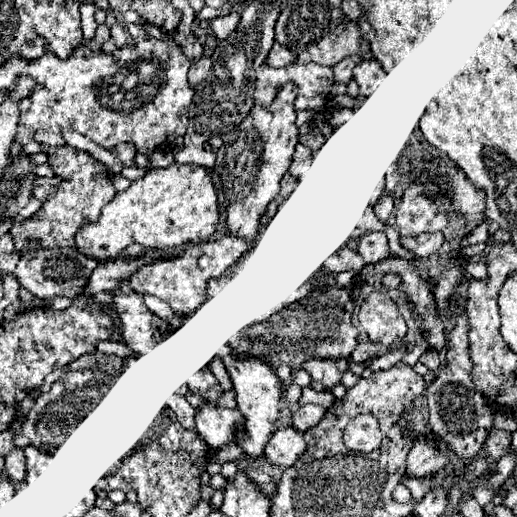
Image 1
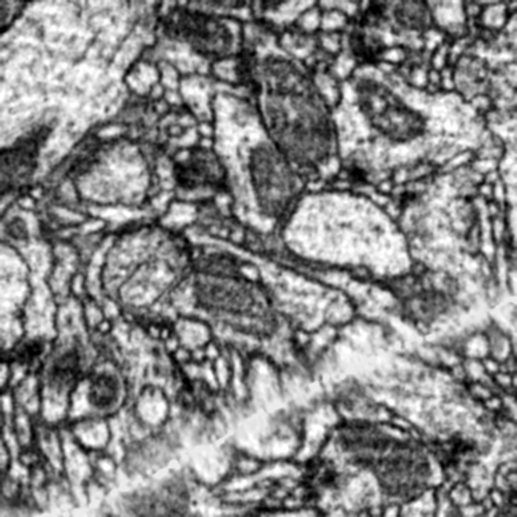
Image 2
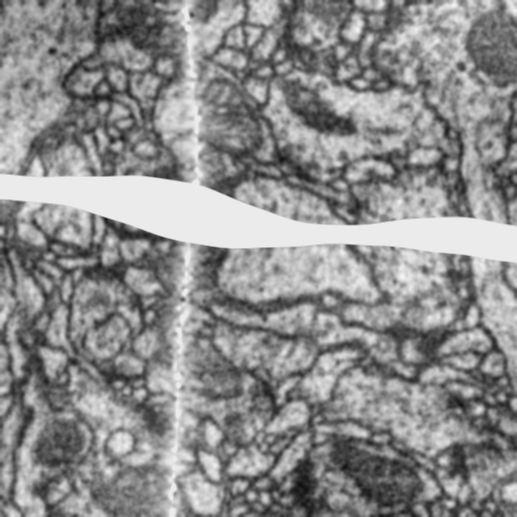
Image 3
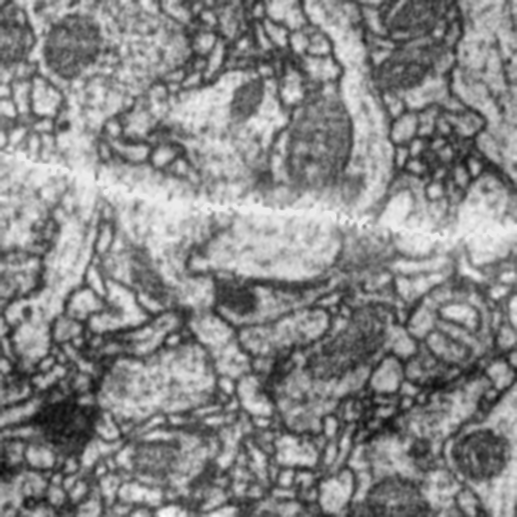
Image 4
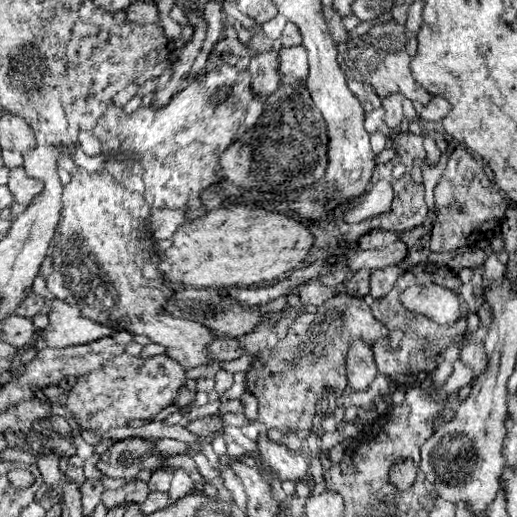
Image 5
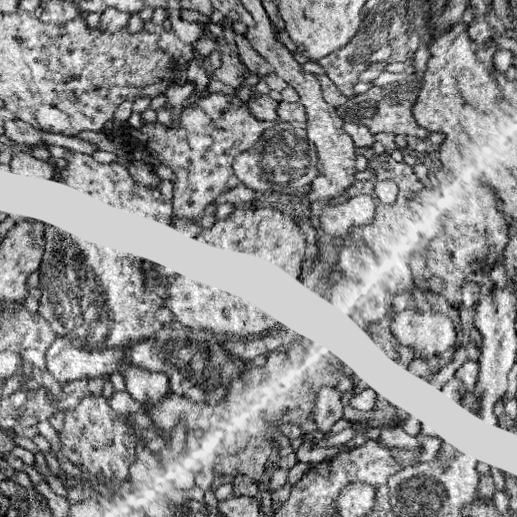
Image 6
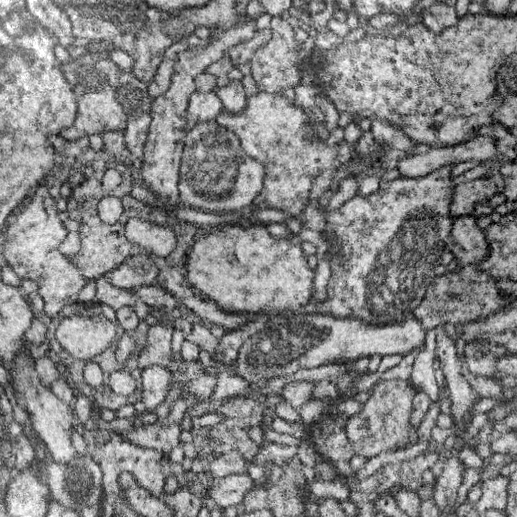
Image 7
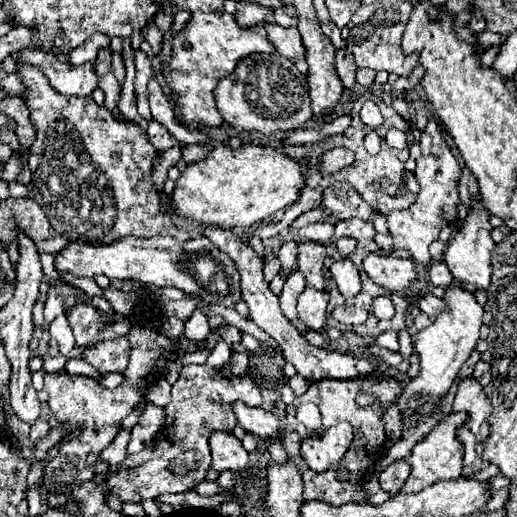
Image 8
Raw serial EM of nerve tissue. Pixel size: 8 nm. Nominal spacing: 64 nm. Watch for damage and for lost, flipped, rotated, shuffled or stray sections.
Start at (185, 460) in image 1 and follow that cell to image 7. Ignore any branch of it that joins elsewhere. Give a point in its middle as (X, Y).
(408, 502)

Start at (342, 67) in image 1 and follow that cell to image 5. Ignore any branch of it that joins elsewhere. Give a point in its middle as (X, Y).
(394, 106)

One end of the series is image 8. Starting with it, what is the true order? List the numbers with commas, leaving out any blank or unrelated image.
8, 7, 6, 5, 4, 3, 2, 1

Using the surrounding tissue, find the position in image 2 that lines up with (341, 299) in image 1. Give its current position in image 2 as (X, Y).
(194, 264)

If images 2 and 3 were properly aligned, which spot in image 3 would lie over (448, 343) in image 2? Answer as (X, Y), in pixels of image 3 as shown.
(444, 361)

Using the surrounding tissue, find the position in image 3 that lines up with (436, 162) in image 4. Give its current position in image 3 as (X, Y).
(110, 117)

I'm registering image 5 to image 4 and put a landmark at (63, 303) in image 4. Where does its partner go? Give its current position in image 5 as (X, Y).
(6, 326)

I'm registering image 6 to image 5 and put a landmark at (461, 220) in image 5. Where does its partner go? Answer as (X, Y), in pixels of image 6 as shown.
(463, 244)

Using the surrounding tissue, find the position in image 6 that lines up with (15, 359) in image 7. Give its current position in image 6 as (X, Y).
(498, 359)

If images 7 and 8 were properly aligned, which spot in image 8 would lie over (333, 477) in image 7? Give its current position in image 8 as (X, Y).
(144, 394)

